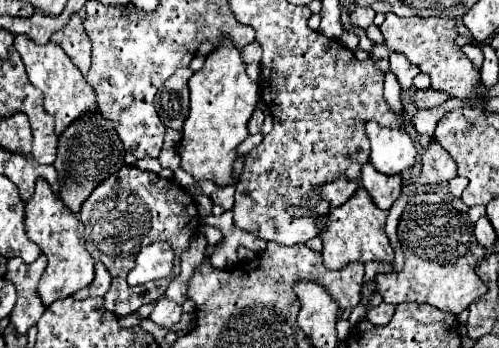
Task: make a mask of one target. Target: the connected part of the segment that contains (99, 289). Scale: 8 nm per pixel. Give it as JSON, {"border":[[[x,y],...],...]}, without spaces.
{"border":[[[98,261],[98,263],[96,263],[96,277],[94,277],[94,281],[92,281],[86,289],[74,293],[72,297],[74,297],[74,299],[102,297],[102,295],[108,291],[108,287],[110,287],[110,273],[108,273],[108,269]]]}

